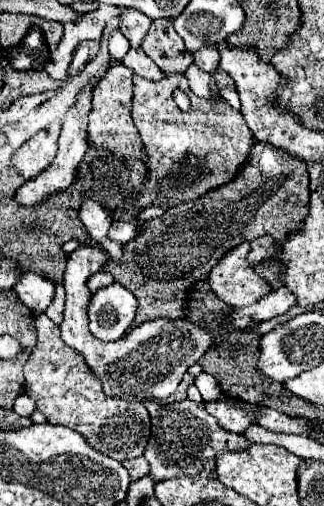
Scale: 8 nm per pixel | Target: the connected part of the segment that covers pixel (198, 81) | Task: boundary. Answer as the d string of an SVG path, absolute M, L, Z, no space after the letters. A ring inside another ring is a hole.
M191 64L191 66L187 68L185 78L189 80L191 92L195 92L197 96L201 96L201 98L217 96L217 98L221 98L221 90L219 90L215 78L213 78L209 72L203 72L201 68L197 68L195 64Z

